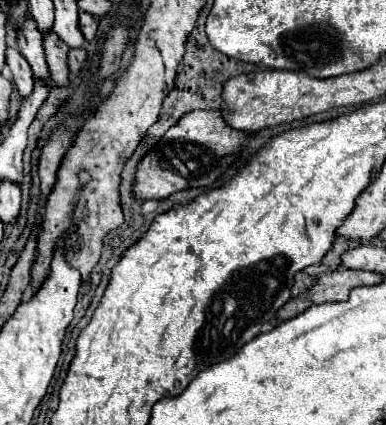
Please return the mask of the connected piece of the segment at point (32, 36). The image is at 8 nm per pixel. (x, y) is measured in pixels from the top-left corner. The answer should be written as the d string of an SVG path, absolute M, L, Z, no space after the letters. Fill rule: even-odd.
M29 18L29 20L27 20L27 26L23 26L23 30L19 30L17 44L19 44L19 52L21 52L21 54L27 58L27 62L31 64L35 78L39 78L41 82L47 82L47 84L53 88L53 84L51 84L51 74L49 74L49 70L47 70L47 60L45 60L43 36L39 34L33 18Z

